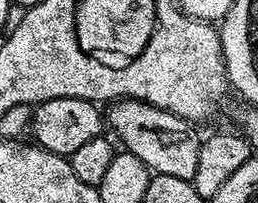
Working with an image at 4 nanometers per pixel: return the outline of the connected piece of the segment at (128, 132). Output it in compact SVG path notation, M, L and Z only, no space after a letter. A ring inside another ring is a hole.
M123 98L113 103L109 110L108 126L109 129L110 126L114 129L113 137L120 143L122 150L132 152L132 156L140 156L140 160L144 160L146 167L154 174L167 174L180 176L180 180L193 180L196 176L196 159L200 156L200 134L194 131L197 130L195 123L186 122L180 116L162 108L156 108L147 102L137 102L135 98Z

